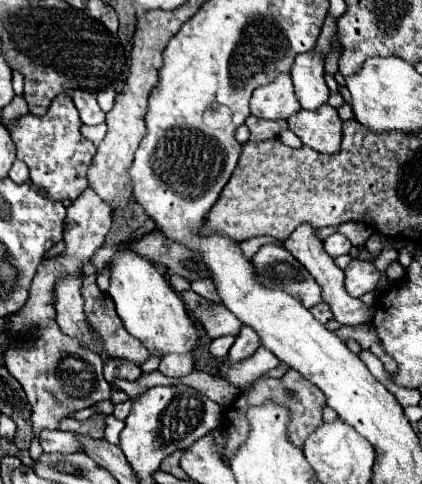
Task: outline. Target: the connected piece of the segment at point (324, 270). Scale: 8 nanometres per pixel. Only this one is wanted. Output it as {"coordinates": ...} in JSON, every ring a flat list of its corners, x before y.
{"coordinates":[[299,226,299,230,295,230,295,234,291,234,289,240,285,240,285,248,311,272,311,276,315,278,315,282,323,290,323,300,329,304,329,308,333,312,333,318,341,326,359,326,359,324,365,324,367,320,373,320,373,308,347,294,345,284,343,284,345,274,343,274,341,268,335,266,335,262,331,260,331,256,323,250,323,242,315,238,315,228,311,228,311,226]]}

